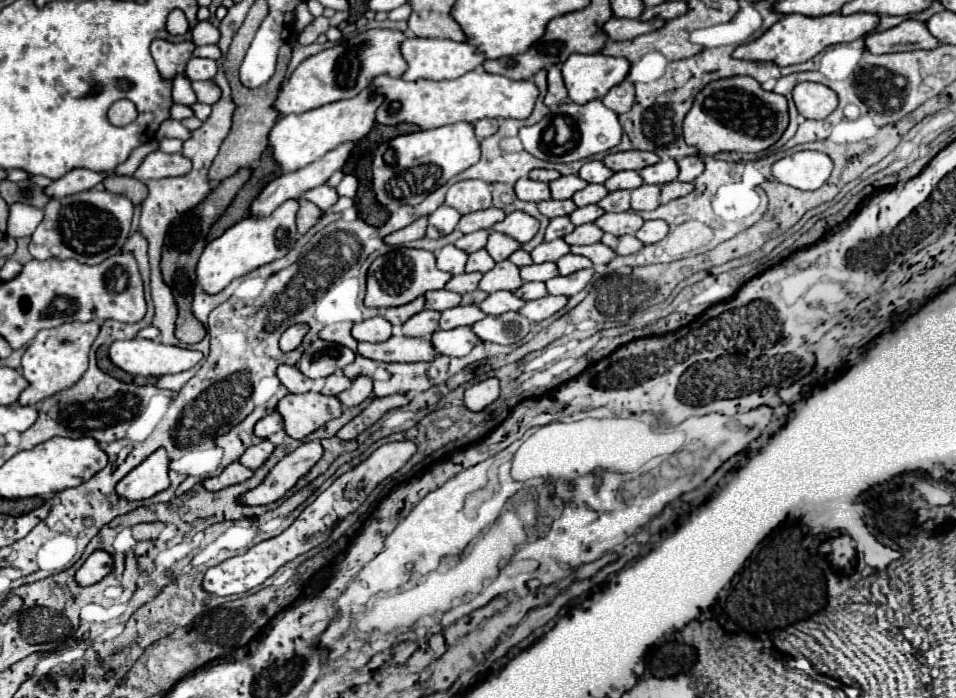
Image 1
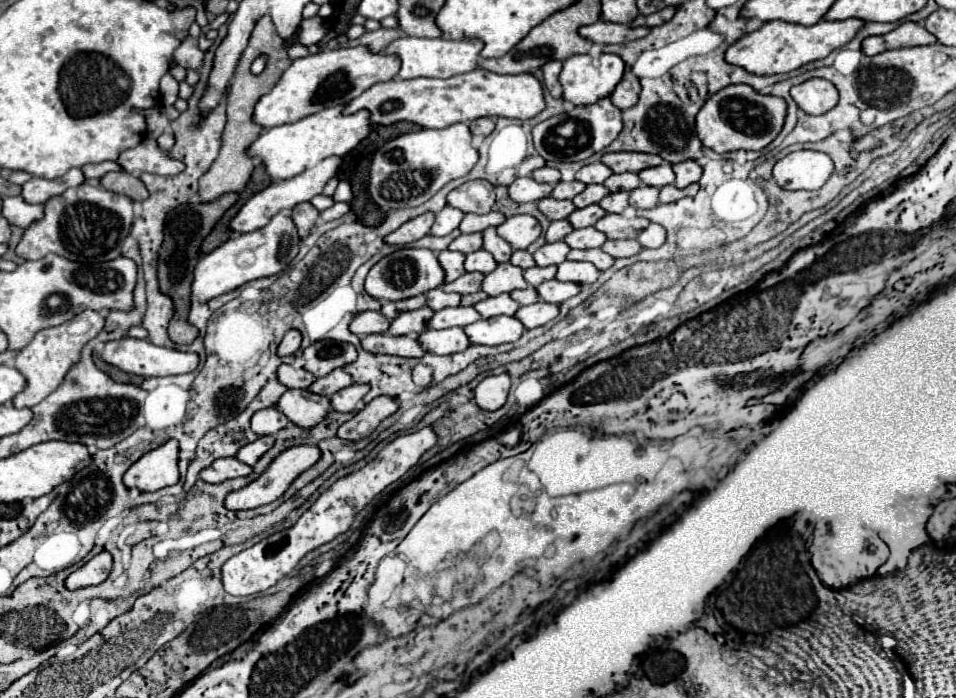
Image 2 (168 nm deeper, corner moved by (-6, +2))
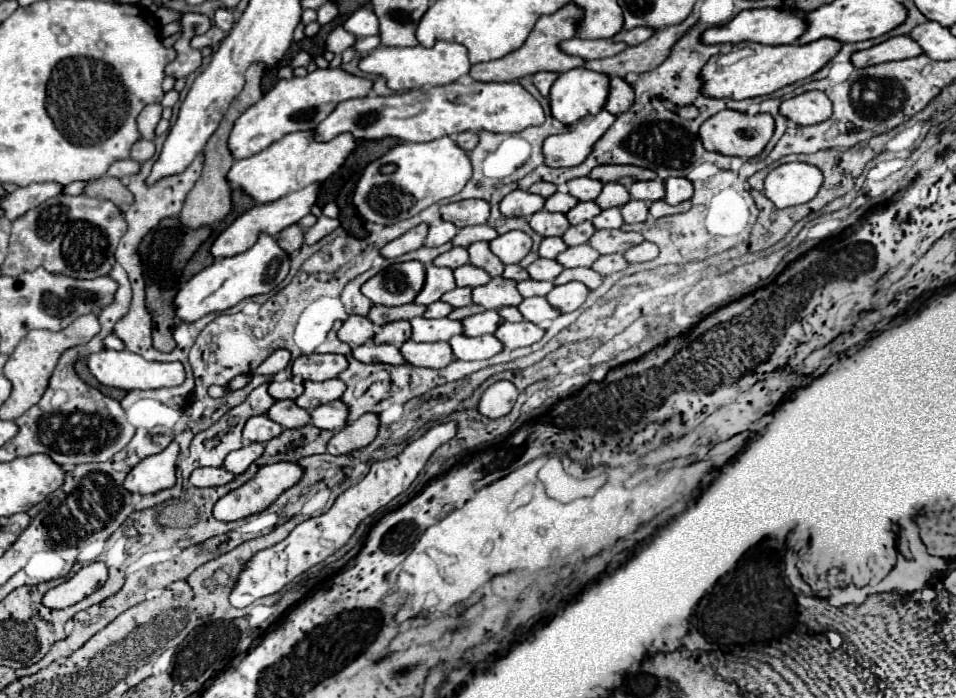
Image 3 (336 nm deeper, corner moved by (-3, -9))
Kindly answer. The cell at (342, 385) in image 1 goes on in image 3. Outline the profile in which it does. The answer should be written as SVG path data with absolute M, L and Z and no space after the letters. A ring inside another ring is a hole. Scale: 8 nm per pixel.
M339 378L325 382L305 382L305 392L295 400L305 410L315 410L321 404L339 400L345 392L345 384Z

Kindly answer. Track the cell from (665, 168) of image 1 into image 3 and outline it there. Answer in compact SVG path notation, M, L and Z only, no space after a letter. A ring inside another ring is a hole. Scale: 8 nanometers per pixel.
M661 178L649 180L649 182L635 182L631 188L631 198L635 200L645 200L645 202L655 202L665 196L665 182Z

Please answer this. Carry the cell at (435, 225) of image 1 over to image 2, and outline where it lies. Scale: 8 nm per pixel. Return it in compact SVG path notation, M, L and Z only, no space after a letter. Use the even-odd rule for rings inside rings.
M446 205L440 213L436 213L436 221L434 221L430 233L432 235L448 235L448 233L452 233L460 225L462 217L464 217L462 211Z

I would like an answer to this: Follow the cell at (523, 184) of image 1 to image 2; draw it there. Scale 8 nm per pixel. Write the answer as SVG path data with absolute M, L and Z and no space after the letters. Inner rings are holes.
M520 177L508 187L508 195L516 203L526 203L526 201L540 201L544 197L550 197L552 185L550 183L538 183L532 177Z

